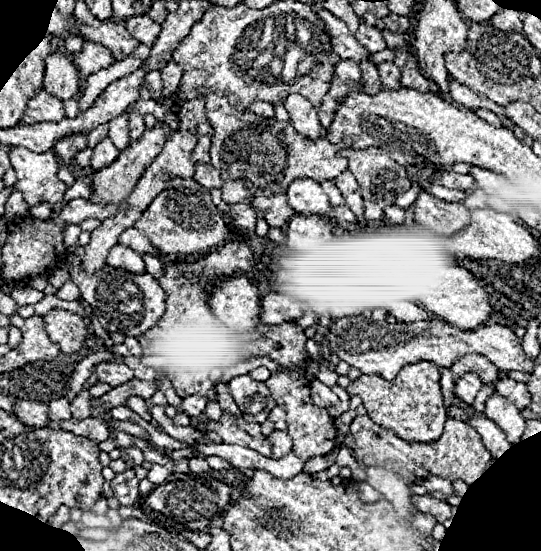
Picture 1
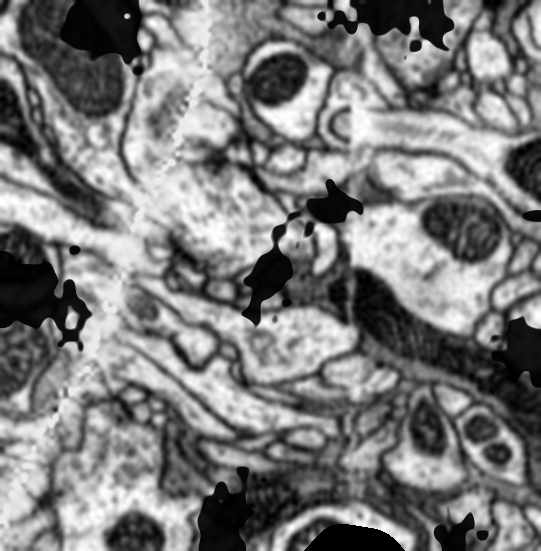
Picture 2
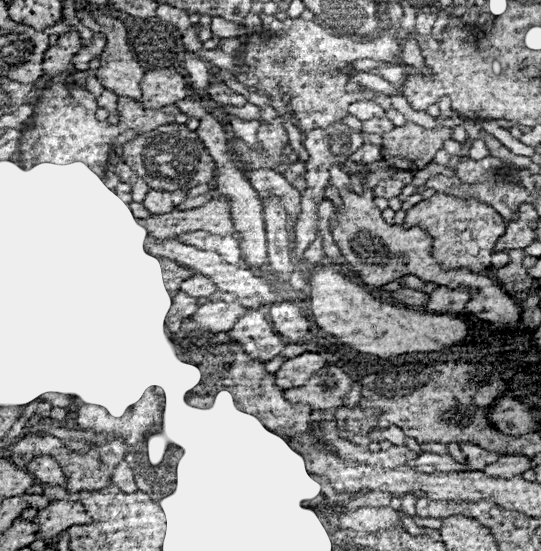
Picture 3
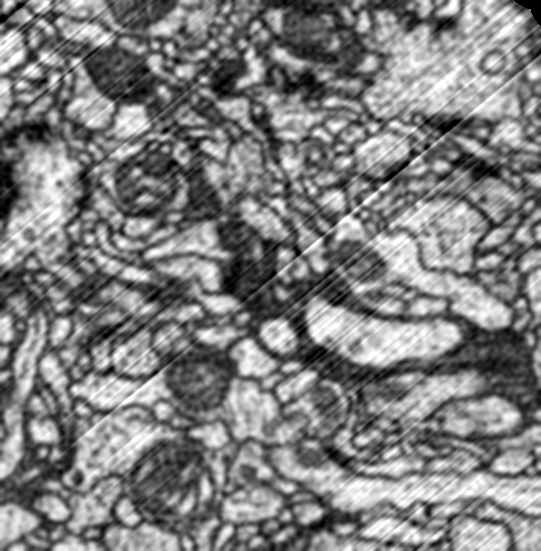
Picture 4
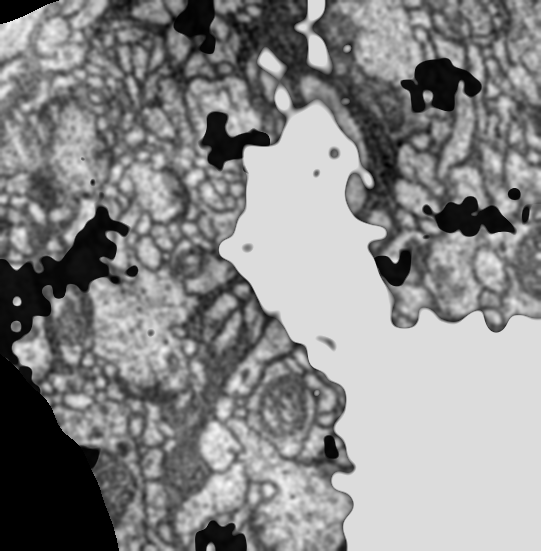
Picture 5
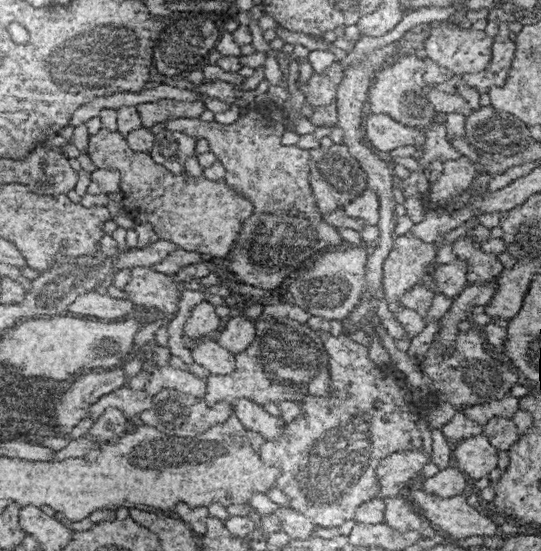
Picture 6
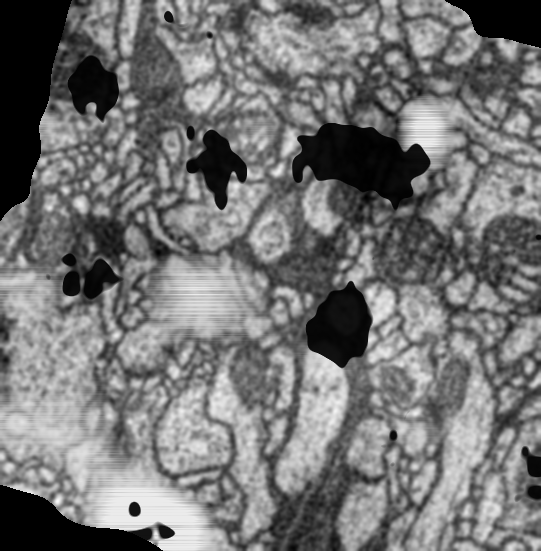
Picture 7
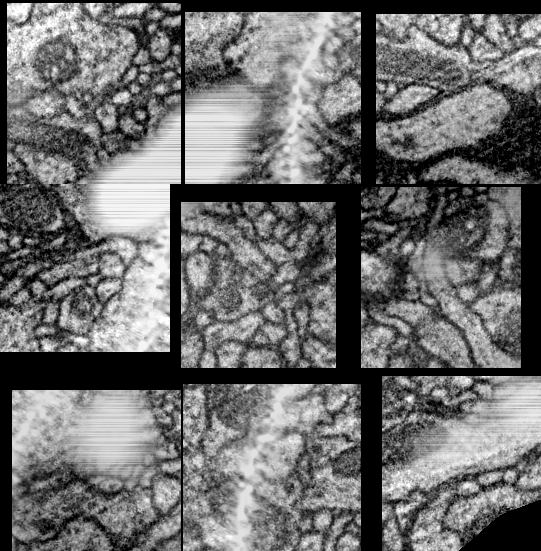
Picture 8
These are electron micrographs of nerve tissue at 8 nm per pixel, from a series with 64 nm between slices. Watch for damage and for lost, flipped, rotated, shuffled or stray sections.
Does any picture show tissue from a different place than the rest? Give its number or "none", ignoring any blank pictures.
2

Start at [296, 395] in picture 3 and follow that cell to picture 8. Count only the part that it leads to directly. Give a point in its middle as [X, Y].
[386, 406]

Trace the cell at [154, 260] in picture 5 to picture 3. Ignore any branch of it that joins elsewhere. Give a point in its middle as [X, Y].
[363, 110]

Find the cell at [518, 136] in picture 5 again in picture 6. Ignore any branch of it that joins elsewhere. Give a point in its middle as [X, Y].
[196, 518]

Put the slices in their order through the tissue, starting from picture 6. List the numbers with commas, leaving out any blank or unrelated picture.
6, 8, 1, 7, 4, 3, 5

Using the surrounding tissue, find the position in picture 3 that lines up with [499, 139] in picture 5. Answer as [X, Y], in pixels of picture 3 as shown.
[315, 472]

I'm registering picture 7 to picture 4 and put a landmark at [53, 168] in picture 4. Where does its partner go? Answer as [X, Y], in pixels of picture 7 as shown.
[267, 44]

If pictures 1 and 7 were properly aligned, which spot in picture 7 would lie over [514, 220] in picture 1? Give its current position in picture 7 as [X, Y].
[387, 516]

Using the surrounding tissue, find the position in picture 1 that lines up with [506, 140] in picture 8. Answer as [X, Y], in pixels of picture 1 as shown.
[497, 272]

